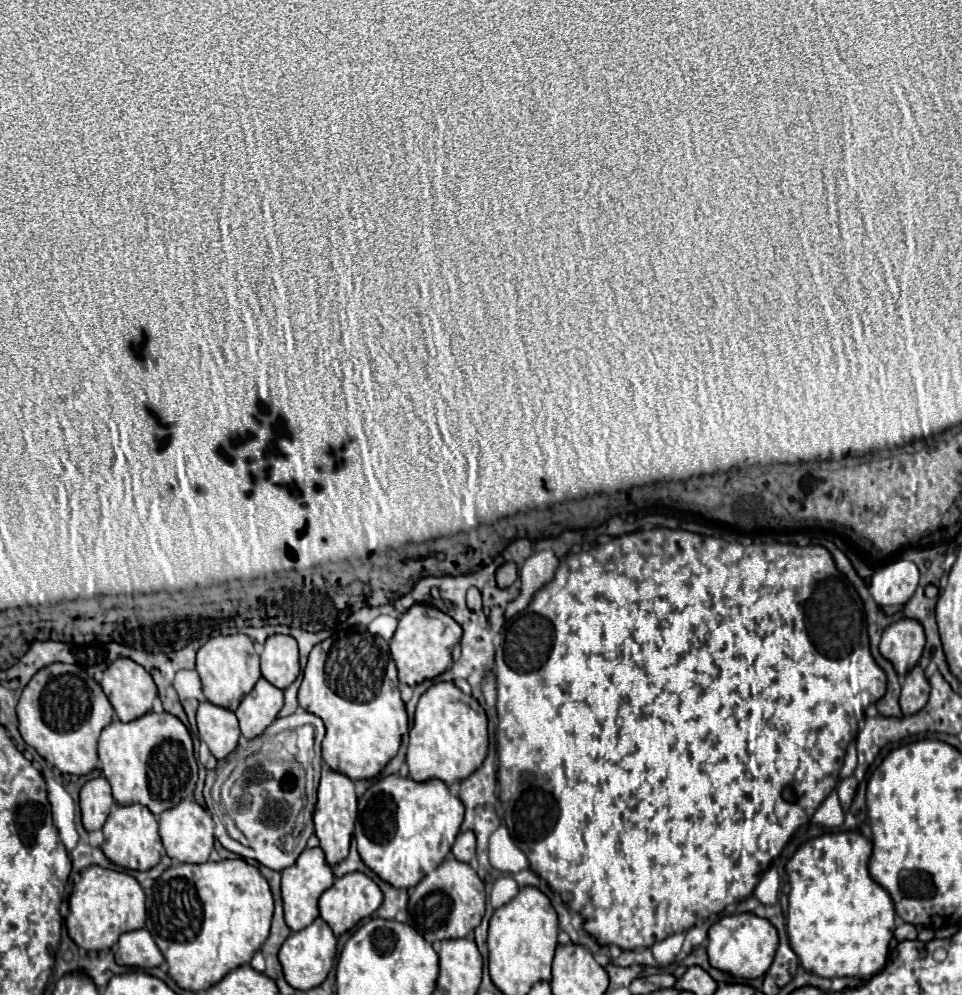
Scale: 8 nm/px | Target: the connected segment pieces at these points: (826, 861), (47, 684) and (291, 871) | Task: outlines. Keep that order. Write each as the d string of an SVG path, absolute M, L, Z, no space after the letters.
M831 832L807 840L797 848L793 858L785 864L789 876L789 908L787 908L787 934L793 952L801 966L823 978L855 976L869 978L885 964L889 940L895 930L895 906L889 892L877 884L867 870L871 858L871 840L861 832Z
M53 662L41 668L17 704L17 724L23 740L33 746L51 766L63 774L89 774L97 766L99 732L113 720L115 712L101 686L77 664Z
M305 848L297 862L281 872L281 896L283 901L283 912L285 922L293 932L303 930L311 920L319 916L317 900L319 896L333 884L333 868L327 864L323 850L317 848Z

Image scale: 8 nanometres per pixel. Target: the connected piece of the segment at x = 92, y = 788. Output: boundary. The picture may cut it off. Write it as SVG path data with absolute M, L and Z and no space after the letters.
M99 776L83 784L81 792L81 820L87 832L99 830L103 826L103 820L107 820L107 812L113 808L113 796L111 796L111 786L109 782Z

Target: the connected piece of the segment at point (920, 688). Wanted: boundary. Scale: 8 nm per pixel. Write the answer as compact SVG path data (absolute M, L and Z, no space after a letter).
M915 664L907 672L901 688L901 712L919 712L919 708L927 704L927 696L929 696L929 682L923 674L923 668Z

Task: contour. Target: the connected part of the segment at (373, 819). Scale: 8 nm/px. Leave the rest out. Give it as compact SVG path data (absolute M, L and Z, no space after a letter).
M389 774L375 778L359 798L359 816L355 822L357 850L381 880L407 890L431 872L439 860L449 856L461 822L463 802L449 792L445 782L415 782L409 776Z

